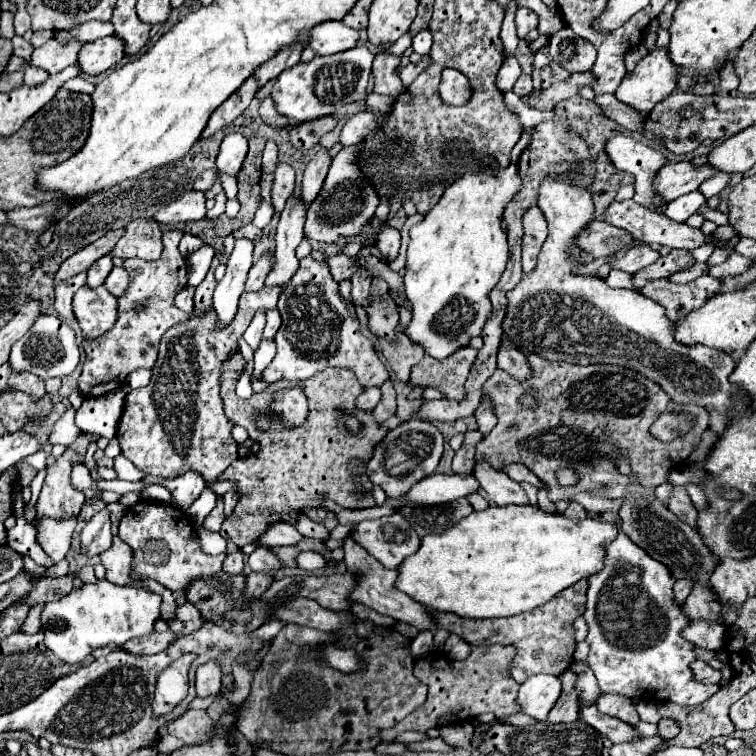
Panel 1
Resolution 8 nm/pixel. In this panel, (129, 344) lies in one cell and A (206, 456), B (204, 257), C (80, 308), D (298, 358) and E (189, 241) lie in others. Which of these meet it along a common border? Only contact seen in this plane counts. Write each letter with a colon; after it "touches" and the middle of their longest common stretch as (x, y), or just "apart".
A: touches (163, 335)
B: touches (186, 271)
C: touches (111, 327)
D: apart
E: touches (179, 249)

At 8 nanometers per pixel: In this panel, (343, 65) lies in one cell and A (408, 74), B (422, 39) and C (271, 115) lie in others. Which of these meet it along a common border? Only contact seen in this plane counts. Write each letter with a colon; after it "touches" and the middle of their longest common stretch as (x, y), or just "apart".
A: apart
B: apart
C: touches (279, 112)

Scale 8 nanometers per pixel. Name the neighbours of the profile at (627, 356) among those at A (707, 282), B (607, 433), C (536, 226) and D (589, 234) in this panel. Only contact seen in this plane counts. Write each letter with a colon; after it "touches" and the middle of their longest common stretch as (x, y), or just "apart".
A: touches (658, 303)
B: touches (627, 368)
C: touches (545, 239)
D: touches (579, 231)

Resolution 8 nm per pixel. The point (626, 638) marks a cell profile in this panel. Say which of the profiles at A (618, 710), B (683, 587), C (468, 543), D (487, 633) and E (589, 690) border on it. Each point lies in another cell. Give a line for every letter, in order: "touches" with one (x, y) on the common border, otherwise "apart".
A: touches (617, 694)
B: touches (673, 595)
C: touches (603, 555)
D: touches (586, 597)
E: touches (595, 678)

